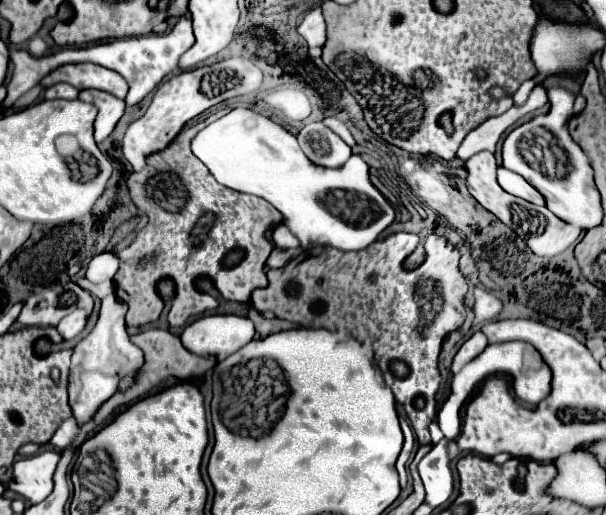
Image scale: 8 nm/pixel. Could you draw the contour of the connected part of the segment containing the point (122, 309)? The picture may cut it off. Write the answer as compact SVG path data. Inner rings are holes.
M103 283L89 291L101 297L101 311L93 331L75 345L69 375L69 403L73 409L73 417L79 423L85 423L97 411L97 407L117 391L121 379L137 373L145 363L145 353L137 345L133 345L127 335L125 329L127 305L117 299L113 283Z

